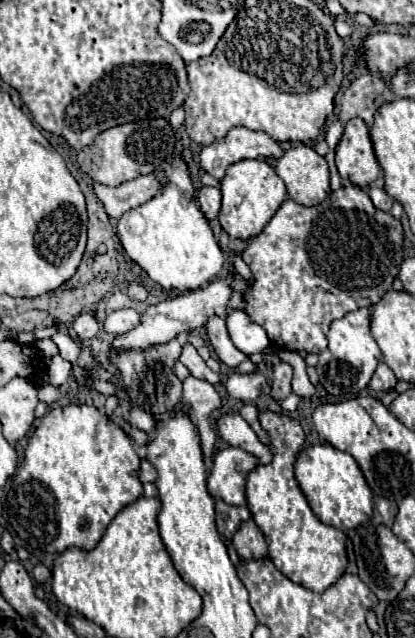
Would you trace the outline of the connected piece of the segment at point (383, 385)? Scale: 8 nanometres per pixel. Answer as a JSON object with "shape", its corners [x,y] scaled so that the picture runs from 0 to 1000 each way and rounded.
{"shape":[[[913,567],[904,586],[899,586],[894,599],[889,599],[889,608],[894,608],[899,614],[937,614],[937,611],[952,608],[952,602],[957,602],[952,586],[933,577],[928,567]]]}

